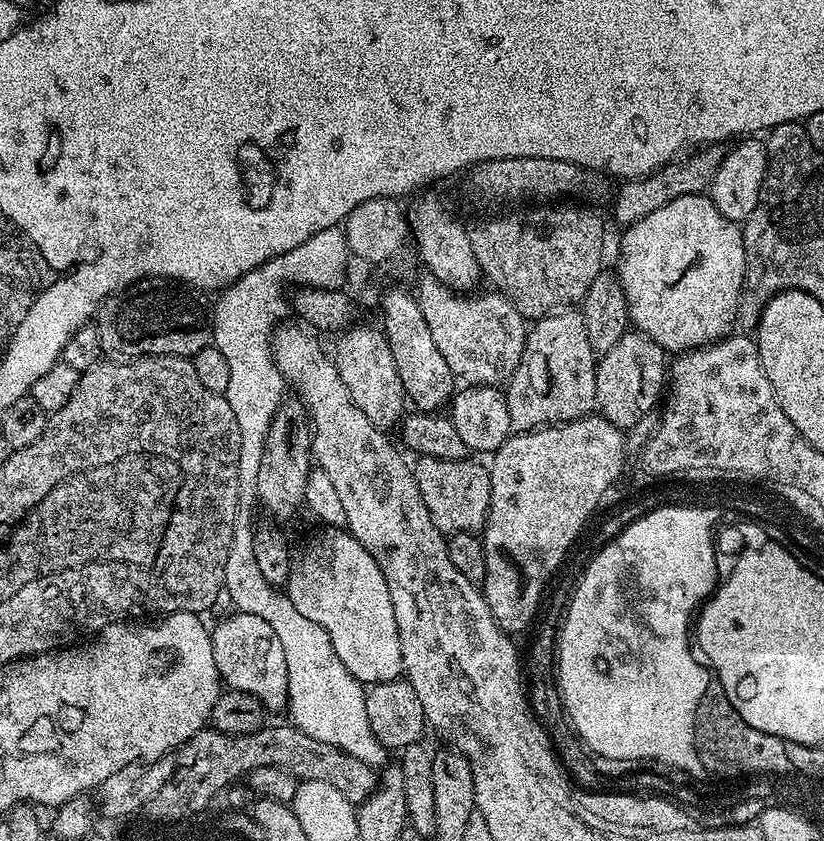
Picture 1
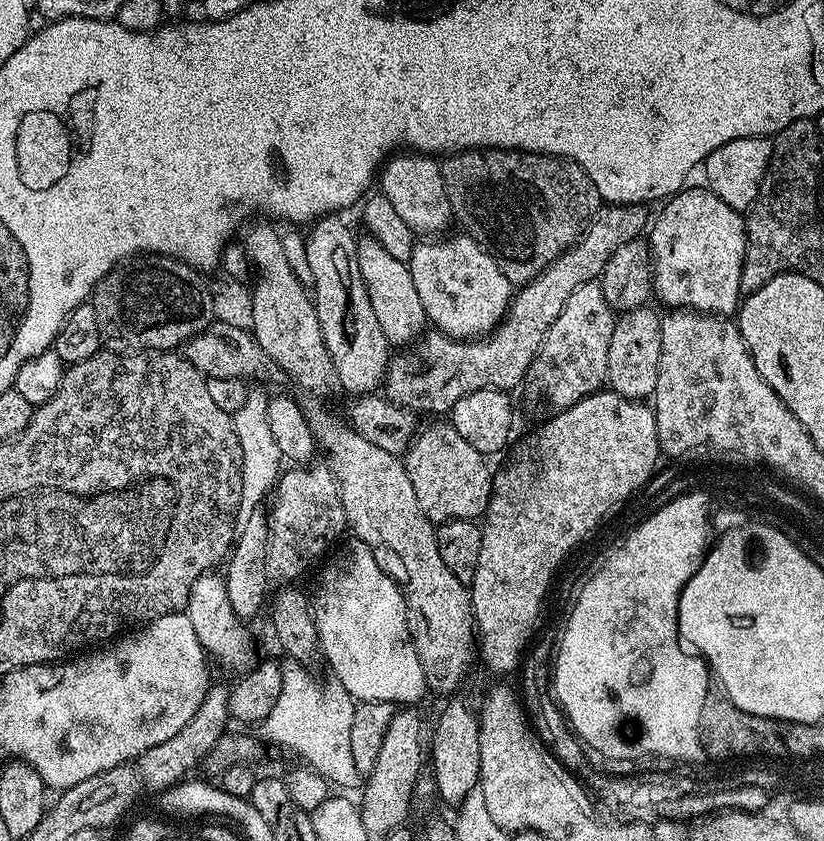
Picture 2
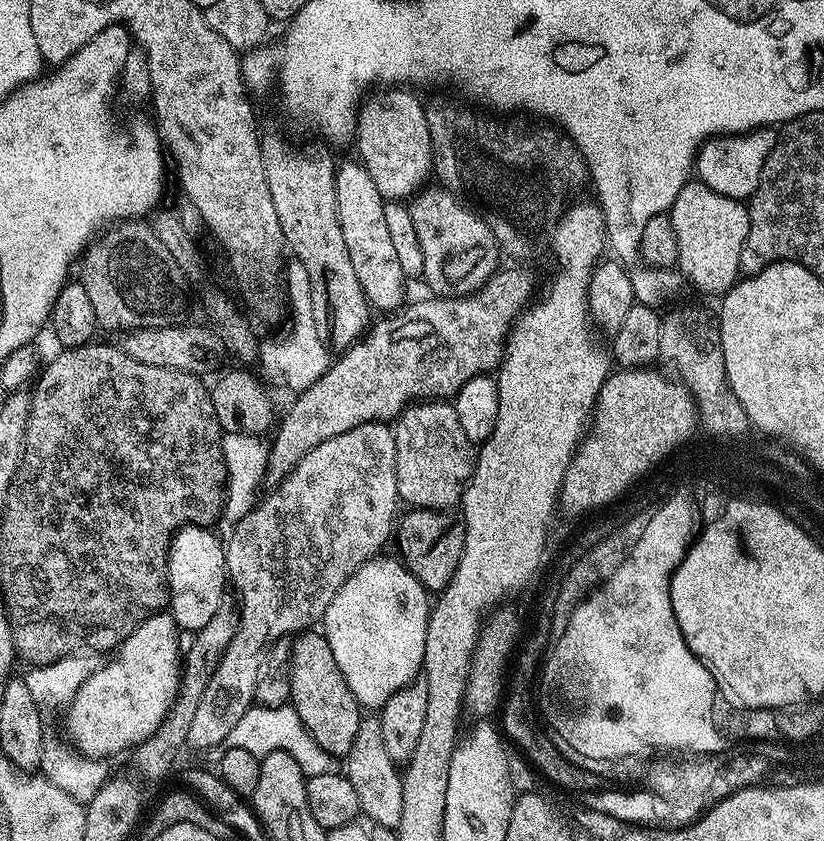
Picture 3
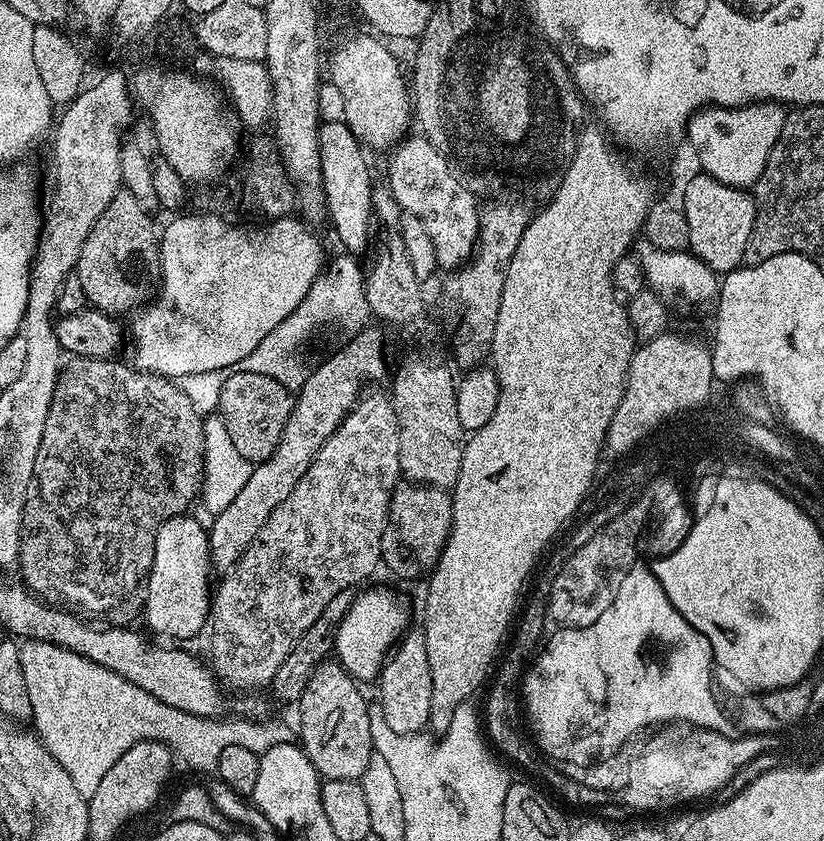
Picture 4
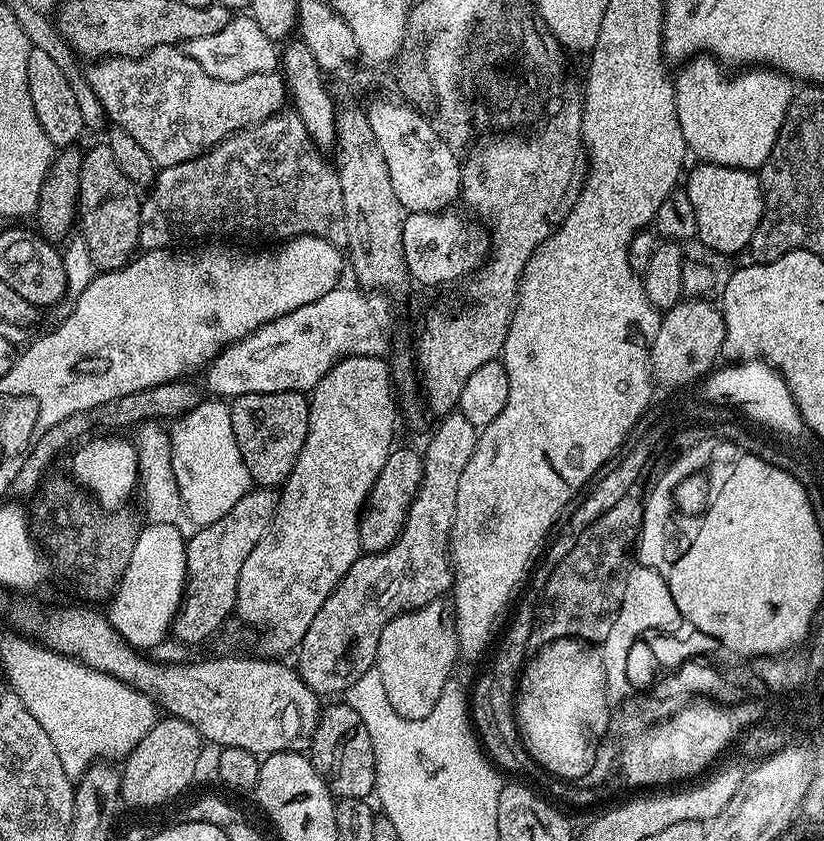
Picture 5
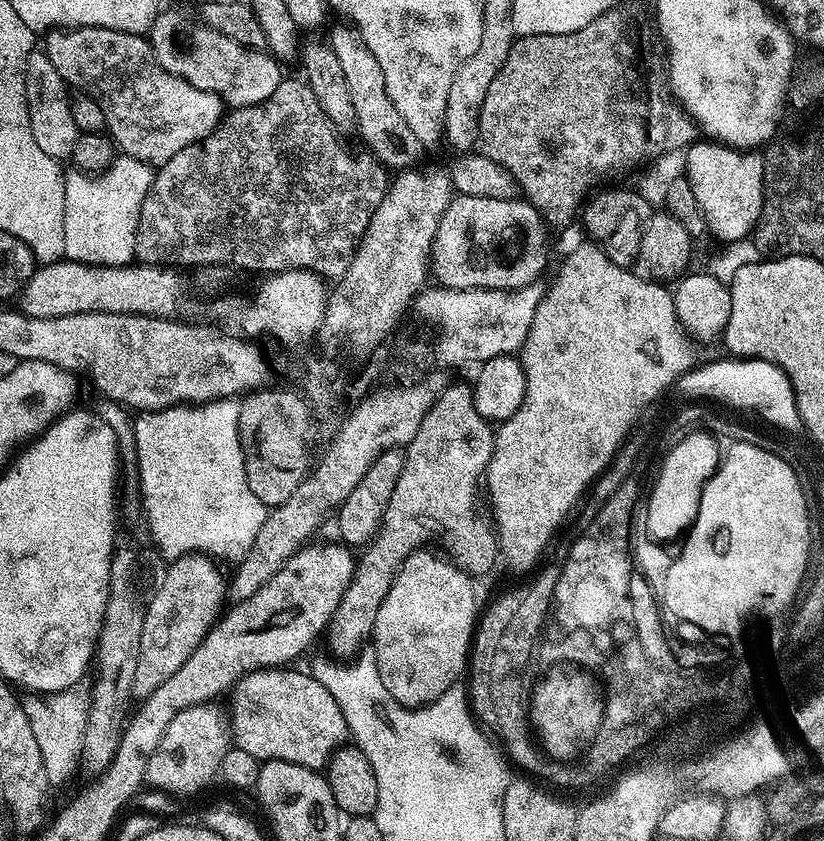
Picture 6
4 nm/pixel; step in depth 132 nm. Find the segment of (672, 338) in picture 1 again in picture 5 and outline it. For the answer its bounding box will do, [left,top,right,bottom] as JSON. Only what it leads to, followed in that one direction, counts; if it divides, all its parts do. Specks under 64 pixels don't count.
[686,164,764,256]

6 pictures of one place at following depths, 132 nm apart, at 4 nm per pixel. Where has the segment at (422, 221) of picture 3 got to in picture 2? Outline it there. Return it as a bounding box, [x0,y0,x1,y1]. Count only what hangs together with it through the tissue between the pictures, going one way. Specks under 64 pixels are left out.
[406,234,514,340]

